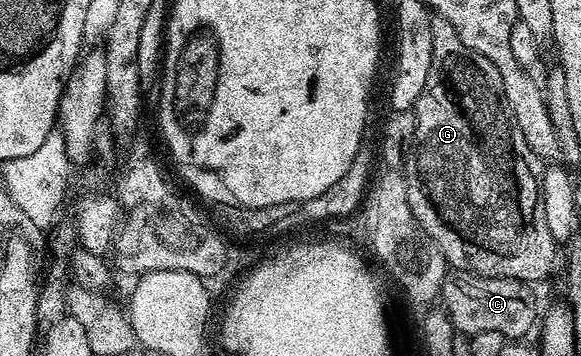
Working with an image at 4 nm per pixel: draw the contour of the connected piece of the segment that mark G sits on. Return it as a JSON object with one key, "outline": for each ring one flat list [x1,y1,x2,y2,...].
{"outline":[[433,16,430,23,430,40,434,51,430,51,430,75,426,79,426,87,422,95,418,95,414,106,416,126,414,127,411,145,407,148,409,158,409,170,405,173,406,199,410,199,410,211,414,211,414,219,422,231,442,251,445,261,453,270,466,273,479,273,482,277,513,277,515,281,533,283,532,281,544,281,556,269,556,249,558,243,554,235,550,235,550,227,546,227,546,215,544,214,544,202,540,200,540,179,542,176,542,162,540,158,526,147,526,139,522,139,522,131,512,118,512,112,502,91,502,75,498,75,498,67,490,63,478,51,470,51,462,39,458,39,458,31,446,23,446,19]]}

